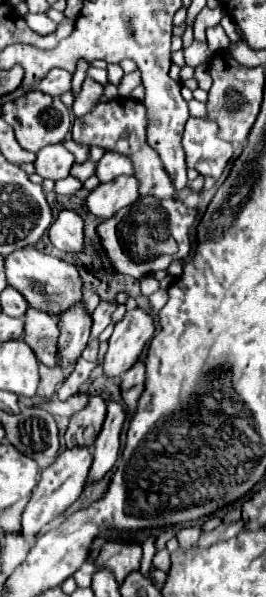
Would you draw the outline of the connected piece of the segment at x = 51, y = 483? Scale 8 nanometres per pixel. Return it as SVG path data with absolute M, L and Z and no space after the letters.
M86 447L86 449L66 449L64 453L58 455L54 465L42 469L38 489L34 489L26 509L22 513L22 533L24 533L26 541L34 541L36 535L44 529L44 525L48 525L52 519L60 517L78 499L86 485L90 465L92 465L92 453L90 453L90 447Z

